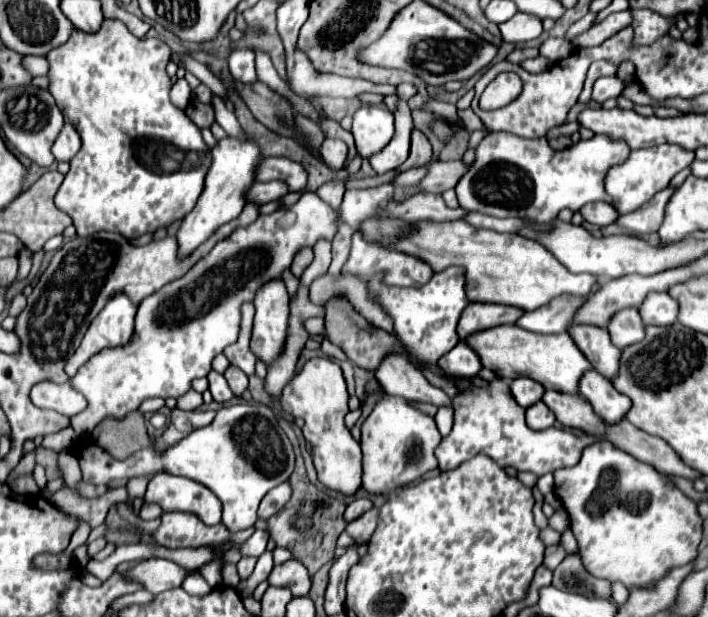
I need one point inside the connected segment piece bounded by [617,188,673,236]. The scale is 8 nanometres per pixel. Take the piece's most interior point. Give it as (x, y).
(648, 218)

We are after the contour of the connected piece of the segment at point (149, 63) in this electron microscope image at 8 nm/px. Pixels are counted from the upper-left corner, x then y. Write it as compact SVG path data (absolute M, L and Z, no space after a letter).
M105 20L101 30L95 32L95 34L85 34L81 30L75 30L67 44L63 44L63 46L59 46L59 48L55 48L47 54L47 60L51 64L51 68L49 68L49 80L51 80L49 92L53 94L61 114L65 116L65 122L71 122L75 126L75 130L79 132L81 140L83 140L81 150L71 160L71 170L67 172L61 188L55 194L57 208L61 208L63 212L67 212L71 216L73 226L77 228L77 236L89 236L89 234L105 230L105 232L119 232L119 234L129 236L129 238L139 238L145 232L155 232L159 226L169 226L173 220L187 216L189 210L197 204L197 198L203 190L203 180L205 180L205 174L211 166L211 150L203 142L201 130L169 98L171 80L165 72L165 66L171 60L171 48L159 38L135 38L127 30L127 26L123 26L123 22L119 22L119 20Z

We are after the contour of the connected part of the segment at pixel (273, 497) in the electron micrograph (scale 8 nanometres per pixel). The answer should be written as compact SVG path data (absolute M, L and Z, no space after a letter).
M289 480L283 482L281 486L275 486L275 488L261 500L261 506L259 506L259 512L257 512L259 518L261 518L261 520L267 520L267 518L275 516L275 514L289 502L291 492L293 492L293 488L291 488L291 482L289 482Z

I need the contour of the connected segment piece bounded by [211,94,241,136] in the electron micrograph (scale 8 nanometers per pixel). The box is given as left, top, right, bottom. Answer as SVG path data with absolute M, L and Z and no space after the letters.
M213 94L211 104L213 104L213 110L215 110L215 120L221 124L221 128L223 128L227 134L241 136L241 126L239 126L239 122L237 122L235 114L233 114L233 112L229 112L229 110L225 108L223 98L221 98L221 96L217 96L217 94Z

